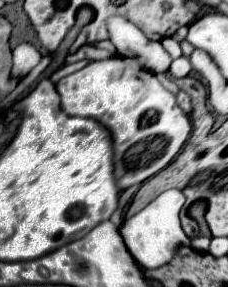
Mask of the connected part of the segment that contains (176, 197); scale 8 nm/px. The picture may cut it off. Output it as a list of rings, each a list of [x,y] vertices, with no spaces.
[[[168,189],[162,195],[158,195],[148,207],[144,207],[140,213],[136,213],[134,217],[122,223],[120,233],[126,241],[126,247],[144,269],[156,269],[166,265],[174,257],[178,247],[190,245],[190,239],[186,237],[180,225],[180,209],[184,203],[186,203],[186,197],[180,189]]]

